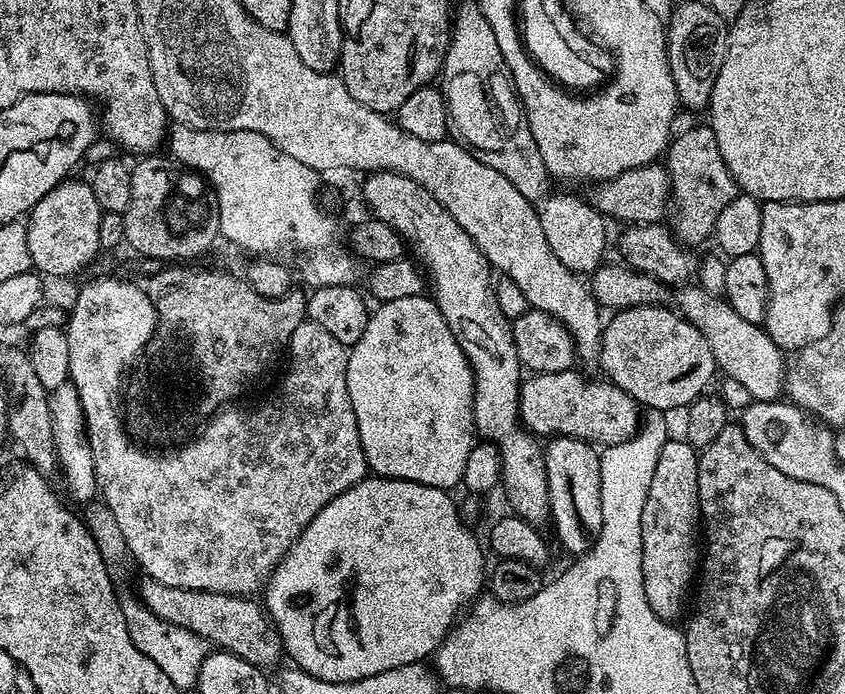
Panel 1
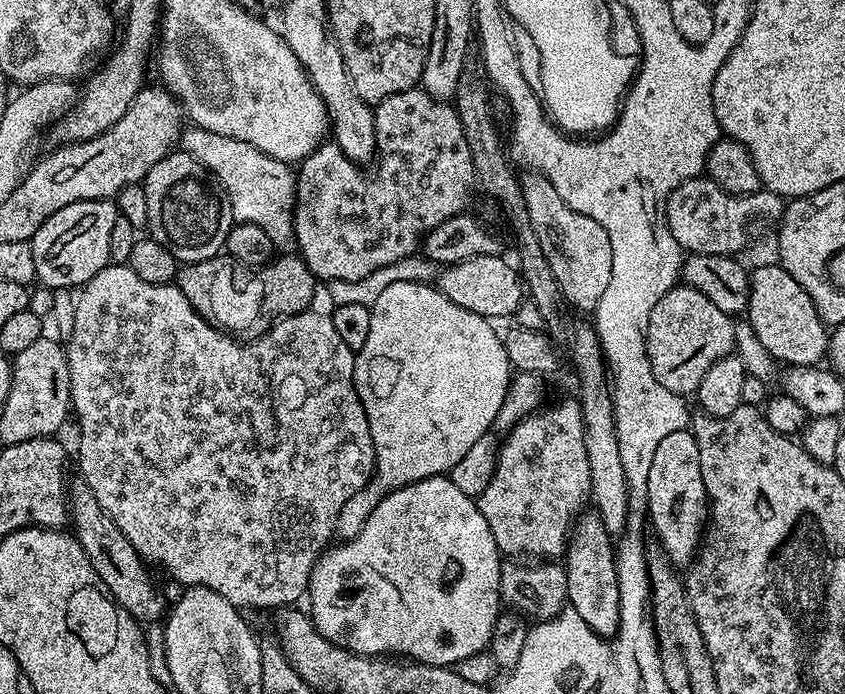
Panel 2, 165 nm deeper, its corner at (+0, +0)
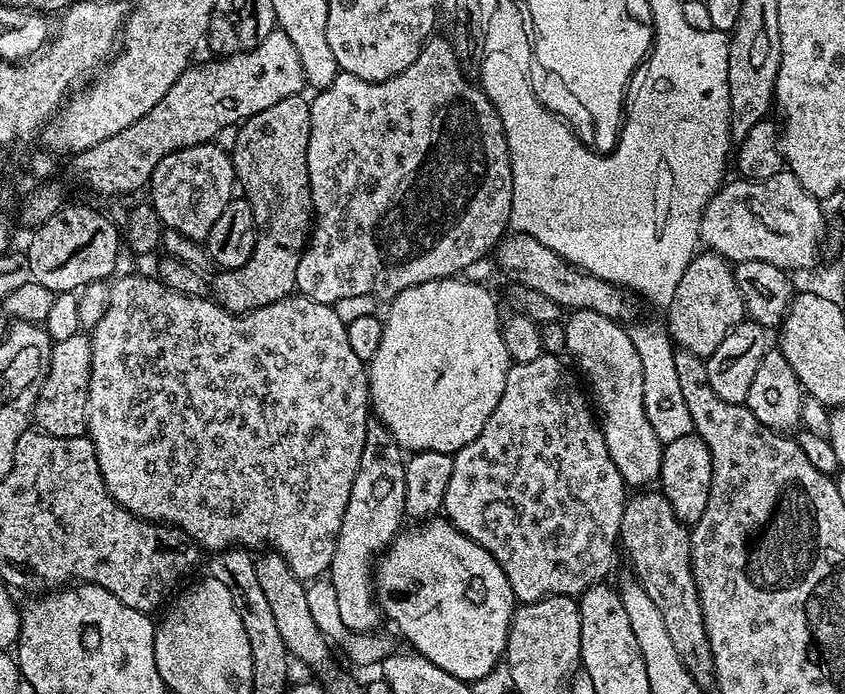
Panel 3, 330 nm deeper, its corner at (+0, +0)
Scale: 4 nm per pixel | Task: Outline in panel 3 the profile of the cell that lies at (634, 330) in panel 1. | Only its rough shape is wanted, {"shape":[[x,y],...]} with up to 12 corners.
{"shape":[[693,256],[666,308],[673,345],[705,358],[746,316],[733,265]]}

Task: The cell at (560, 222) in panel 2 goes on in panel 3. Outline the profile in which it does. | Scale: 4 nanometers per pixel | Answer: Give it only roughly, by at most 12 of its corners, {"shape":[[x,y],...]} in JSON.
{"shape":[[594,310],[563,321],[625,485],[660,478],[631,331]]}

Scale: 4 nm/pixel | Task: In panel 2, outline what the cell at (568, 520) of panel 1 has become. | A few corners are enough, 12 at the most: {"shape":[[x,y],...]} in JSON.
{"shape":[[576,517],[562,557],[568,604],[605,638],[620,627],[613,537]]}

